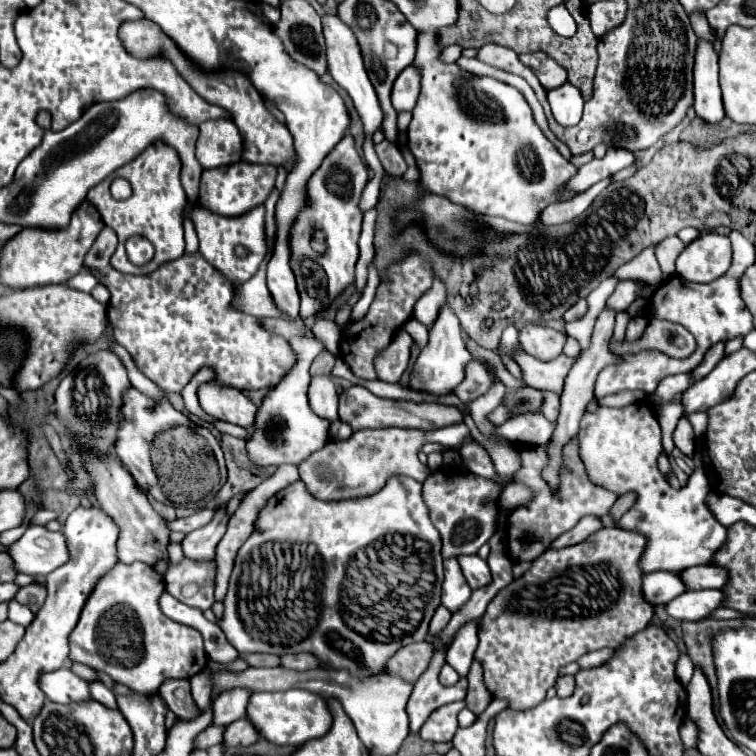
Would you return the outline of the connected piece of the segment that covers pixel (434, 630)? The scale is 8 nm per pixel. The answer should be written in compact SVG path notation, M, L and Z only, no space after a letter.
M438 607L436 609L436 613L434 613L434 617L432 617L432 621L430 621L430 635L436 639L438 637L438 633L448 625L448 621L450 621L450 611L446 609L446 607Z

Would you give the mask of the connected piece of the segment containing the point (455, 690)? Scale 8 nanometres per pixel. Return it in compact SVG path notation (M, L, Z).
M436 649L434 657L430 661L430 667L424 671L424 675L414 685L414 691L406 705L412 735L416 735L420 731L420 727L428 719L430 711L434 711L440 705L452 703L452 701L462 701L466 697L466 687L468 687L466 681L458 681L452 687L442 687L438 683L438 671L444 663L446 663L444 649Z

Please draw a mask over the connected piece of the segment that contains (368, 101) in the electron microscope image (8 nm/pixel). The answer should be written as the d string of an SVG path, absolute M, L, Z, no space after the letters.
M322 15L322 29L324 29L324 39L326 39L326 61L328 61L328 73L334 77L334 81L344 87L348 91L348 95L354 101L356 111L362 117L364 123L365 141L373 141L373 134L382 123L382 109L378 105L378 97L376 91L368 79L364 61L362 61L362 53L358 47L358 39L354 37L354 31L350 27L346 27L346 23L342 19L338 19L338 15Z

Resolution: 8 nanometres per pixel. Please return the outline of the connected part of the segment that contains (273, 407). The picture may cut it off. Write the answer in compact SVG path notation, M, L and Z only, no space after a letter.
M304 337L304 339L290 339L290 345L294 345L294 351L298 351L298 363L294 371L290 371L290 375L286 375L286 379L282 379L282 383L278 383L278 387L274 387L264 397L262 407L256 415L254 429L250 431L252 437L246 443L246 449L250 451L250 459L260 467L266 467L266 465L280 467L282 463L298 465L310 453L318 451L328 443L330 423L326 423L324 419L318 419L310 411L308 397L306 397L306 391L310 385L308 367L314 361L314 357L320 351L324 351L324 343L318 337L310 337L310 339Z

